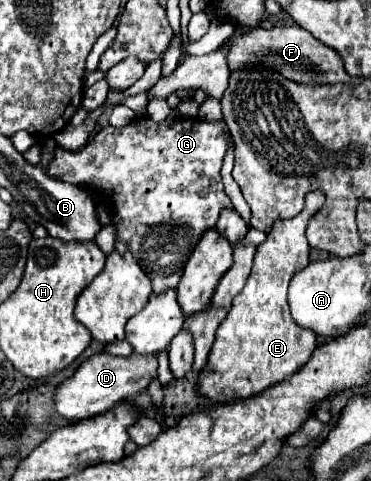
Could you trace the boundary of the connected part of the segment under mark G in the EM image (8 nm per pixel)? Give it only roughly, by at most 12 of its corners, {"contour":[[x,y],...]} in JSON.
{"contour":[[104,127],[50,175],[110,205],[158,295],[220,209],[226,129]]}

